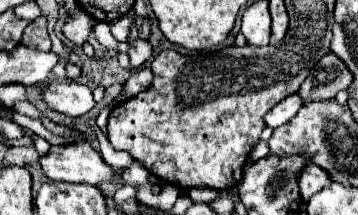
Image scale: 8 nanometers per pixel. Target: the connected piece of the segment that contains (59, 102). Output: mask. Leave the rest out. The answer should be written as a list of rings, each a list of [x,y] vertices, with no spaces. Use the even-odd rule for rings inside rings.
[[[51,83],[45,91],[43,91],[45,101],[61,111],[67,113],[71,117],[79,117],[89,113],[95,107],[95,99],[93,99],[93,91],[87,85],[81,83]]]

